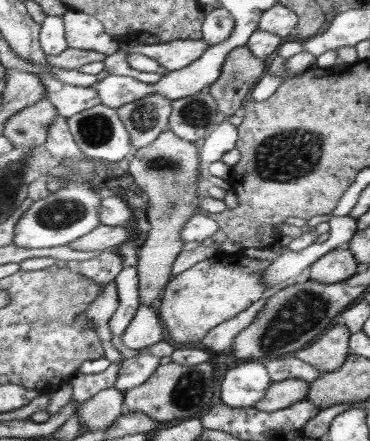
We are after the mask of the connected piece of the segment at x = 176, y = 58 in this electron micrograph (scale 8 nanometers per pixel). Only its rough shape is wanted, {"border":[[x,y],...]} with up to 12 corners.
{"border":[[203,39],[145,45],[119,42],[119,50],[144,54],[168,71],[190,65],[207,49]]}

